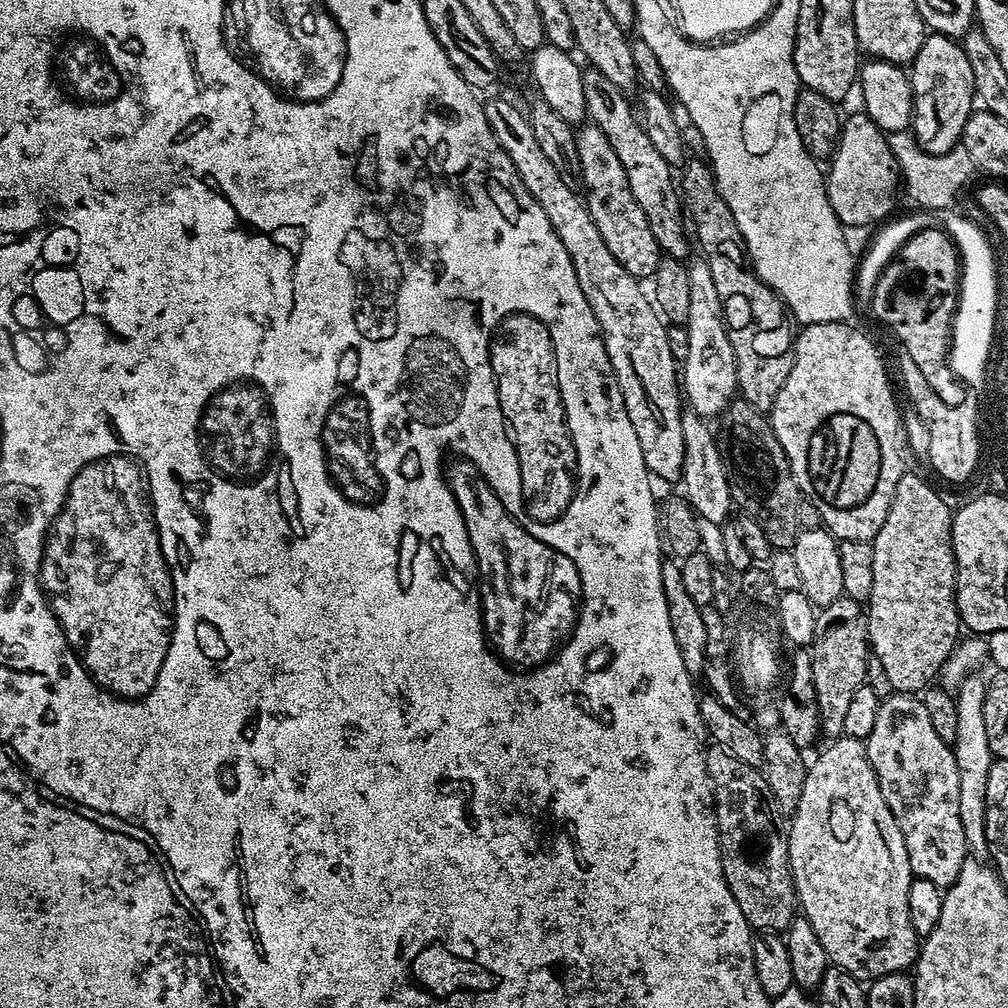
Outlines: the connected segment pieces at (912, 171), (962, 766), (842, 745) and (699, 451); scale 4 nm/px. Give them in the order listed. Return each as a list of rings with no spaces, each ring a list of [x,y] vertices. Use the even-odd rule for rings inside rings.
[[[908,130],[891,133],[888,145],[896,159],[903,187],[908,187],[909,198],[917,200],[921,209],[952,208],[960,191],[971,182],[974,175],[970,156],[961,146],[950,149],[946,154],[930,153],[922,148]]]
[[[983,675],[968,676],[955,689],[958,714],[957,740],[952,744],[952,753],[958,762],[958,818],[962,818],[962,834],[966,834],[969,853],[975,857],[988,856],[986,842],[986,778],[990,778],[993,762],[990,741],[986,738],[986,680]]]
[[[842,735],[833,739],[832,744],[816,761],[807,765],[806,782],[802,786],[802,798],[798,802],[795,812],[790,816],[788,834],[788,865],[792,868],[792,880],[796,884],[796,893],[799,896],[799,907],[802,914],[814,926],[814,934],[818,934],[818,942],[822,942],[822,950],[826,950],[829,961],[835,967],[844,969],[849,975],[857,978],[875,978],[894,974],[895,972],[908,972],[915,965],[916,957],[920,954],[921,941],[916,935],[914,926],[910,922],[910,886],[913,874],[910,870],[910,858],[906,854],[906,842],[902,838],[902,830],[890,814],[890,806],[886,806],[886,798],[882,798],[882,790],[878,786],[878,778],[868,761],[868,749],[865,741],[855,740]]]
[[[691,410],[685,411],[682,418],[682,432],[686,442],[682,492],[701,520],[723,525],[731,517],[728,515],[734,512],[734,505],[730,494],[730,482],[724,469],[724,459],[720,457],[720,445],[713,429],[712,432],[708,429],[708,424],[709,421],[705,417]]]

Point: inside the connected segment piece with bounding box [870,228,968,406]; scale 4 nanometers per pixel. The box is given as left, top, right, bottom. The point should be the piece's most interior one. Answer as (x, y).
(913, 296)

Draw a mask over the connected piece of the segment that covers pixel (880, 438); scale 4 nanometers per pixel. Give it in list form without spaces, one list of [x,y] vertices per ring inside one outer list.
[[[826,322],[806,324],[799,329],[794,340],[792,369],[782,390],[778,390],[770,419],[800,491],[814,502],[823,527],[837,541],[871,542],[878,530],[882,530],[882,522],[886,522],[894,486],[898,486],[898,478],[904,476],[906,465],[900,457],[900,412],[892,397],[892,384],[888,381],[884,360],[875,342],[850,325],[848,322]]]

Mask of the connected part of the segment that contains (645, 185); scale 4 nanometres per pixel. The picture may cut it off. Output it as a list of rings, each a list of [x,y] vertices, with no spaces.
[[[585,67],[583,74],[582,84],[586,90],[586,104],[588,106],[587,119],[596,124],[598,130],[602,130],[602,134],[606,134],[610,146],[614,146],[614,154],[618,154],[618,162],[622,162],[622,170],[626,170],[626,182],[630,182],[630,190],[634,194],[638,206],[642,206],[642,212],[646,214],[646,222],[650,222],[650,230],[654,230],[654,238],[658,242],[661,253],[673,260],[687,261],[689,259],[690,228],[686,223],[686,212],[682,207],[682,197],[678,191],[677,181],[674,178],[672,181],[673,165],[668,164],[666,158],[662,158],[662,154],[658,154],[658,149],[650,143],[650,138],[646,138],[644,125],[640,123],[633,105],[632,108],[628,105],[628,100],[624,97],[627,96],[625,91],[614,86],[614,82],[610,82],[610,78],[606,78],[606,74],[602,74],[597,68]]]

